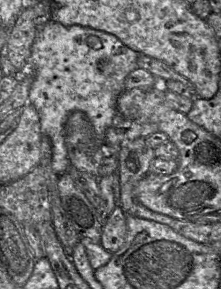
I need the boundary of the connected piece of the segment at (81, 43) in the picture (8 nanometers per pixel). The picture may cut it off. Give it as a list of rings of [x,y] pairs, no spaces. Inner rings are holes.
[[[49,21],[38,29],[29,58],[29,73],[33,82],[28,103],[39,115],[42,136],[47,136],[51,141],[52,168],[61,175],[71,166],[64,137],[68,117],[75,111],[84,112],[97,138],[104,143],[106,130],[115,122],[117,98],[125,91],[127,76],[138,69],[140,54],[125,46],[114,35],[88,27],[66,27]],[[90,36],[101,40],[100,49],[95,50],[88,45]]]

